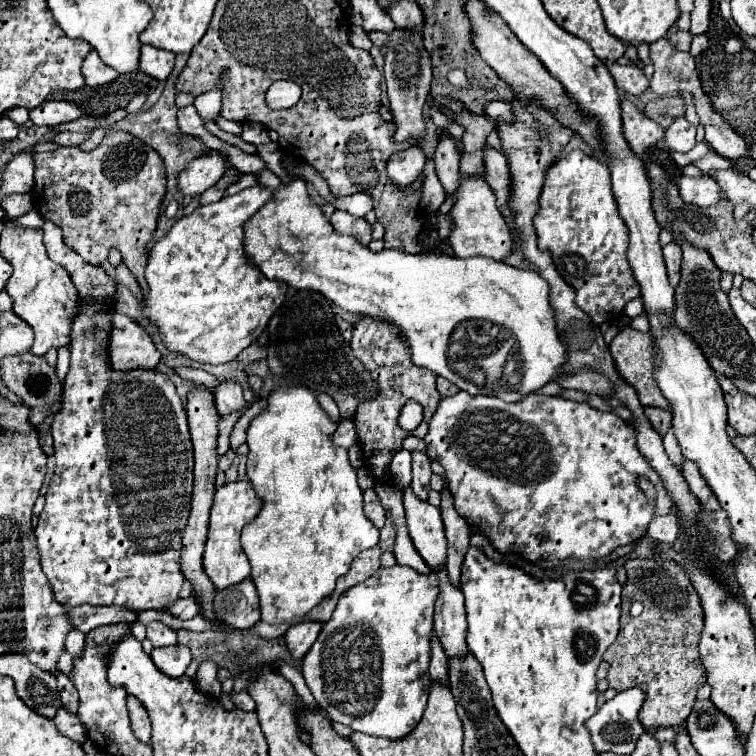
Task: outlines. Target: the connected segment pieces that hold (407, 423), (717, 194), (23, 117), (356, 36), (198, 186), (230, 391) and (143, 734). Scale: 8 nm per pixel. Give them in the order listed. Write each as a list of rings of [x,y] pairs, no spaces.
[[[408,400],[404,406],[402,406],[402,412],[400,412],[400,426],[408,432],[412,432],[422,420],[422,408],[420,404],[416,404],[414,400]]]
[[[680,176],[678,190],[684,202],[700,208],[710,208],[722,200],[722,190],[712,176],[698,176],[698,178]]]
[[[12,108],[12,110],[8,110],[8,112],[4,112],[4,116],[8,116],[10,120],[14,120],[18,126],[22,126],[22,124],[26,124],[28,122],[28,108]]]
[[[352,26],[352,30],[350,30],[350,44],[356,46],[356,48],[364,48],[364,50],[372,48],[372,42],[370,42],[368,34],[360,26]]]
[[[216,150],[206,156],[194,158],[176,178],[178,194],[192,196],[192,198],[202,194],[222,178],[222,174],[226,172],[226,164],[228,158]]]
[[[226,380],[220,386],[216,386],[214,388],[214,398],[216,398],[216,408],[222,416],[246,410],[246,400],[242,396],[242,388],[240,388],[238,382]]]
[[[128,696],[128,712],[130,712],[130,722],[136,738],[142,742],[150,742],[150,718],[138,698]]]

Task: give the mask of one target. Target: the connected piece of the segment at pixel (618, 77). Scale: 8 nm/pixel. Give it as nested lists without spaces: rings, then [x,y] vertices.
[[[606,62],[618,90],[632,94],[632,96],[640,96],[646,88],[648,88],[648,80],[642,72],[640,66],[620,66],[618,62]]]

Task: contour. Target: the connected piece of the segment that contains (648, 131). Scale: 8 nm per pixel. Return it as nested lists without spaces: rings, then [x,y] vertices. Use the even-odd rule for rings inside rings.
[[[621,99],[622,130],[624,138],[628,140],[634,154],[640,158],[646,150],[656,146],[664,138],[664,128],[656,124],[654,120],[642,116],[637,107],[626,99]]]

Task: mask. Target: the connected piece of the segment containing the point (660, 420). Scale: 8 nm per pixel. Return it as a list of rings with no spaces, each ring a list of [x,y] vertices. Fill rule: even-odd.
[[[644,408],[644,410],[646,410],[646,416],[648,416],[652,428],[664,436],[672,424],[672,412],[662,410],[662,408]]]

